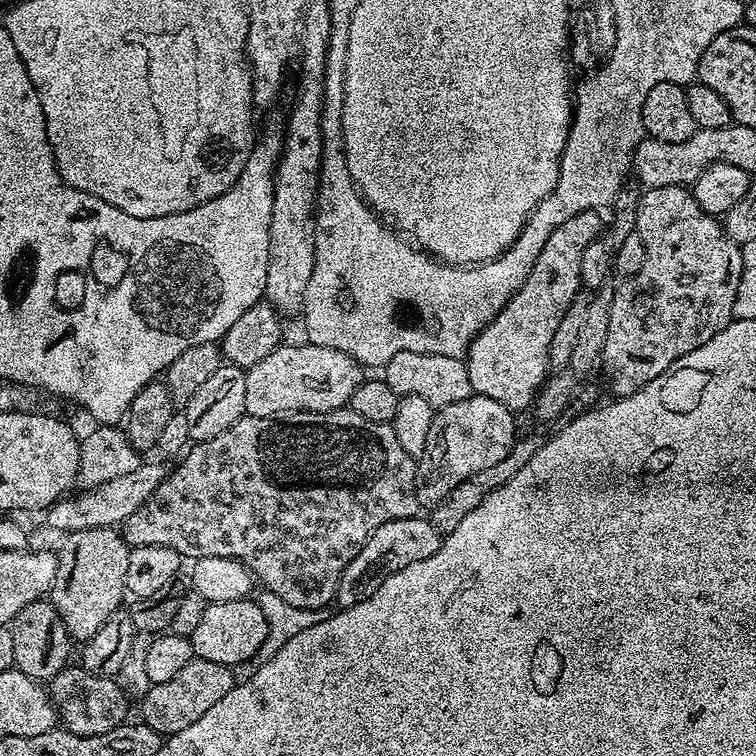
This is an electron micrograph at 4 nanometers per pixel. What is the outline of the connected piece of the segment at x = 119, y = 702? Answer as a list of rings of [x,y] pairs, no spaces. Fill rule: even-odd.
[[[69,666],[47,681],[46,687],[48,697],[56,707],[59,723],[79,736],[106,734],[106,730],[114,730],[129,719],[129,697],[125,696],[113,677],[90,674],[85,668]]]

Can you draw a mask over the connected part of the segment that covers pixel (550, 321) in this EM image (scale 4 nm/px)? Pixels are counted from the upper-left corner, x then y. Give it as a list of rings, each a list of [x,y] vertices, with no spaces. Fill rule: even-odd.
[[[593,210],[574,214],[574,218],[566,218],[566,222],[562,222],[562,226],[558,226],[558,230],[554,230],[554,234],[546,238],[546,246],[542,246],[530,274],[524,279],[520,289],[509,298],[503,310],[472,339],[466,353],[466,363],[470,386],[475,395],[494,398],[494,402],[502,402],[502,406],[513,410],[533,407],[550,372],[548,347],[553,341],[554,332],[558,329],[567,308],[571,306],[576,292],[582,288],[580,283],[582,254],[586,254],[586,246],[590,246],[590,242],[594,242],[601,235],[600,214],[599,211]]]

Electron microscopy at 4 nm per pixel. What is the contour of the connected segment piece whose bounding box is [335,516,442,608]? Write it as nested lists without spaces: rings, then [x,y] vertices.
[[[420,516],[391,520],[378,526],[378,530],[374,530],[372,537],[362,546],[362,550],[354,554],[346,570],[342,570],[335,603],[340,608],[349,608],[370,598],[370,594],[374,594],[374,590],[378,590],[378,586],[382,586],[382,582],[390,578],[390,574],[406,570],[410,562],[422,562],[430,558],[430,554],[439,550],[441,539],[442,534],[432,525],[431,519]]]

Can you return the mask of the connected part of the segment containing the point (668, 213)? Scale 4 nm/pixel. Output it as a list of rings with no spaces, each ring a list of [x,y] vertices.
[[[658,186],[647,189],[637,203],[635,232],[646,246],[646,262],[638,274],[621,279],[615,285],[614,302],[610,306],[610,326],[602,357],[602,369],[608,375],[612,396],[629,396],[654,378],[658,378],[678,358],[690,354],[698,346],[710,342],[734,317],[734,298],[742,278],[741,245],[724,235],[724,225],[702,206],[684,186]]]

